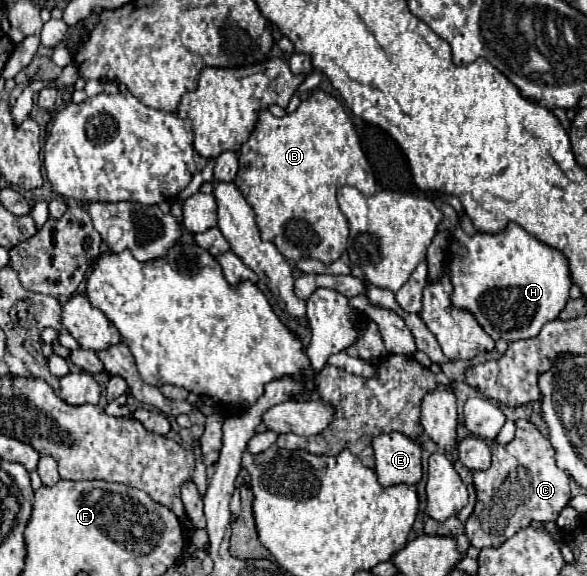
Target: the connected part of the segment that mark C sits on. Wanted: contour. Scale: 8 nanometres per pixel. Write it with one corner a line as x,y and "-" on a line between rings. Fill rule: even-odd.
515,421
517,431
513,441
507,445
493,443
493,463
485,471
473,473
473,483
477,489
475,511
465,523
465,535
477,549
499,547
503,541
513,537
517,531
533,521
555,521
559,511
569,503
569,475
557,467
555,451
547,437
527,421
-
509,475
509,485
503,481

